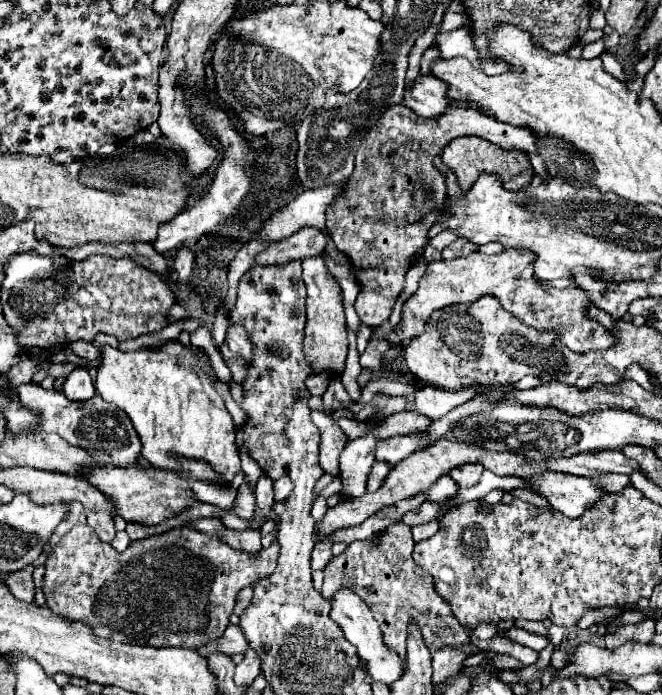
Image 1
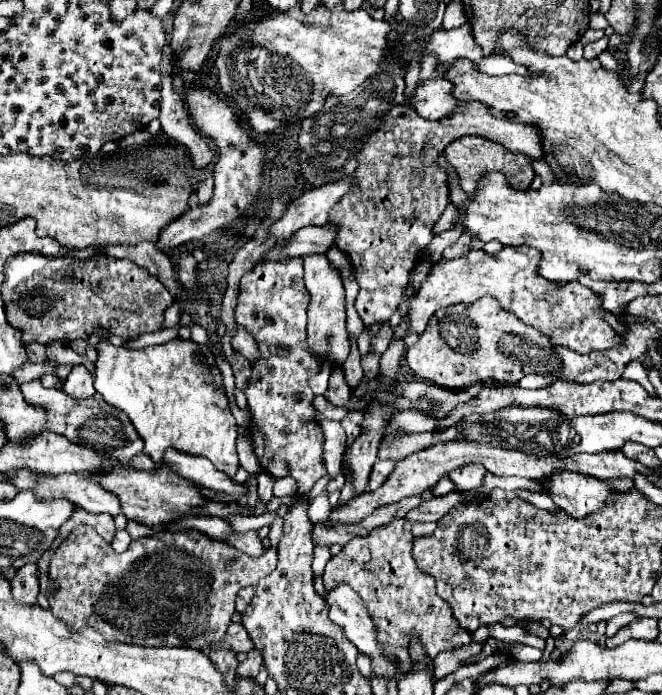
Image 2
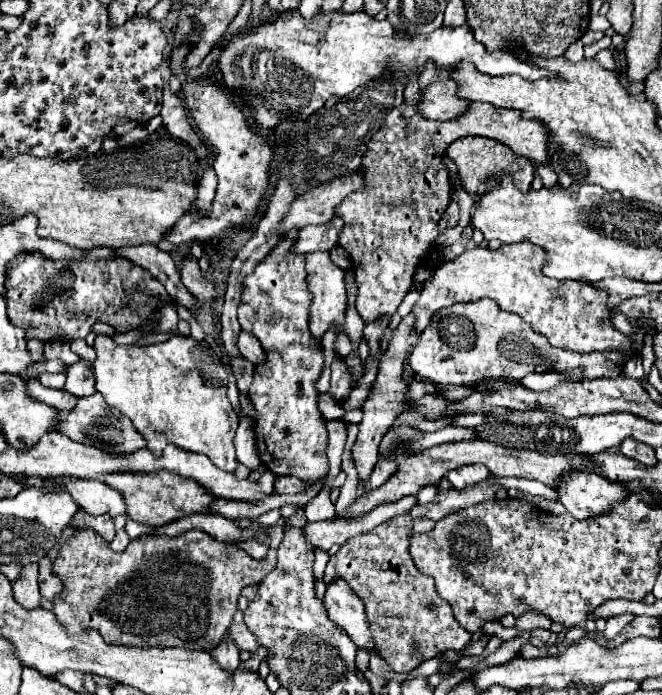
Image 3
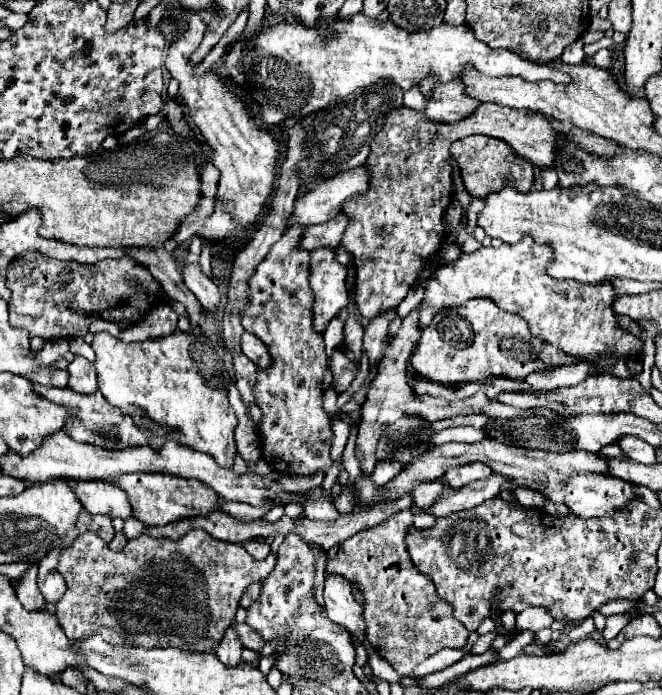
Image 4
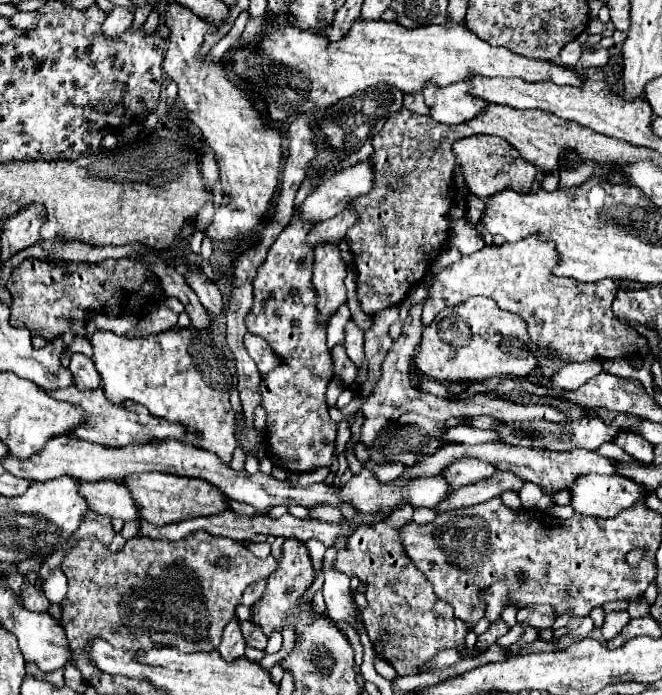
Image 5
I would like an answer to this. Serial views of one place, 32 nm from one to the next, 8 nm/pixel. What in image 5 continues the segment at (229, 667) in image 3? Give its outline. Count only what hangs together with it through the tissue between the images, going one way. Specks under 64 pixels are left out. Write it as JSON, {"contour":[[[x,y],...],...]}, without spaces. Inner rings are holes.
{"contour":[[[234,618],[224,630],[218,652],[220,652],[220,656],[224,656],[224,660],[238,660],[244,654],[244,648],[246,648],[246,644],[244,644],[244,638],[238,628],[238,618]]]}

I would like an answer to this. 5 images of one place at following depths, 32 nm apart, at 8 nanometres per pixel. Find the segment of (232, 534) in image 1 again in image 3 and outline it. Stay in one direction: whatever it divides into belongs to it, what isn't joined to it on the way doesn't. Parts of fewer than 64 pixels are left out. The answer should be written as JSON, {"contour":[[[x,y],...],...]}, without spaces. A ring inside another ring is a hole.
{"contour":[[[250,536],[248,540],[240,540],[238,548],[242,548],[244,552],[248,552],[252,558],[262,558],[268,552],[268,546],[264,546],[256,536]]]}

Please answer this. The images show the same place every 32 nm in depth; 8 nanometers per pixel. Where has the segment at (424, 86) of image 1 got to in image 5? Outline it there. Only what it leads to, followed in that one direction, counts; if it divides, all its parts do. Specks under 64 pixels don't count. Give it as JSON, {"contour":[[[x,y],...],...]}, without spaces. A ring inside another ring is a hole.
{"contour":[[[466,82],[448,84],[448,88],[436,90],[436,100],[430,106],[430,118],[442,124],[462,124],[478,116],[488,104],[470,94],[470,86]]]}

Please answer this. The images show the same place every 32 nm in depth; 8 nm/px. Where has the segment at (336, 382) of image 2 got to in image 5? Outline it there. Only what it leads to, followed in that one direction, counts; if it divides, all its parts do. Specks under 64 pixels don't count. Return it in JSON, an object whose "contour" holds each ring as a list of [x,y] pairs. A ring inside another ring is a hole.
{"contour":[[[334,346],[334,350],[332,350],[332,366],[334,366],[334,378],[338,378],[344,384],[344,388],[348,388],[358,376],[358,368],[346,356],[344,346]]]}

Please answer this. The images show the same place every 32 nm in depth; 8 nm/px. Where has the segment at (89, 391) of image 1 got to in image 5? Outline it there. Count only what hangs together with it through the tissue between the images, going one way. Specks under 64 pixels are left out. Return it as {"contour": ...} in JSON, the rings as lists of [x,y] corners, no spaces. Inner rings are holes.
{"contour":[[[72,354],[68,370],[72,376],[76,376],[76,388],[98,388],[100,386],[100,376],[94,368],[94,362],[86,358],[84,354]]]}

